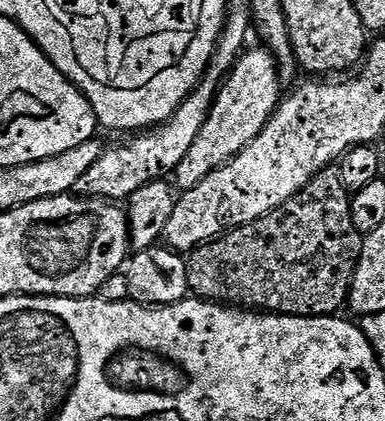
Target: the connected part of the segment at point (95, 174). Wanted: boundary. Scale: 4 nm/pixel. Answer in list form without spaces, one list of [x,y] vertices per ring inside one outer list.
[[[206,71],[197,87],[181,102],[177,112],[169,120],[145,133],[133,136],[136,138],[127,147],[120,147],[112,151],[105,150],[100,159],[88,169],[87,174],[77,180],[73,192],[86,199],[118,203],[121,202],[120,199],[129,200],[132,194],[147,183],[159,180],[162,176],[173,172],[181,159],[184,159],[189,148],[192,147],[196,135],[206,122],[206,116],[214,105],[222,82],[221,79],[212,79]]]

